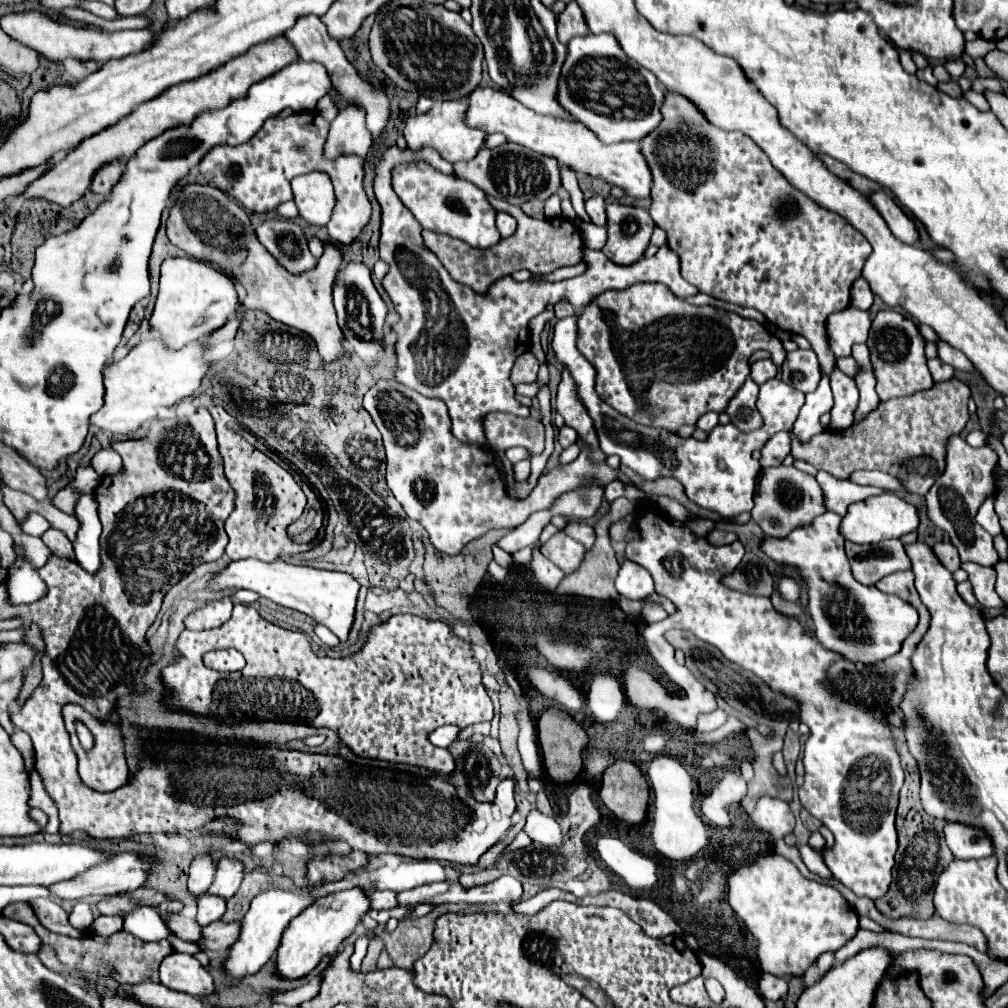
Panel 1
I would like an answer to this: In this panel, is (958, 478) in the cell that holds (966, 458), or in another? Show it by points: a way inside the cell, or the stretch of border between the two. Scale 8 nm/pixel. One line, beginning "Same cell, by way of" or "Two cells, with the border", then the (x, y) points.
Same cell, by way of (961, 471)

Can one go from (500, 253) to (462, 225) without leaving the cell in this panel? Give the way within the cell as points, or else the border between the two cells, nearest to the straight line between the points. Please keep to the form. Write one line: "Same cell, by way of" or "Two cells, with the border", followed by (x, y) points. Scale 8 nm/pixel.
Two cells, with the border (422, 230), (451, 236), (451, 238), (463, 240), (463, 242), (467, 242), (467, 244), (475, 248), (482, 249), (498, 244), (501, 238)

